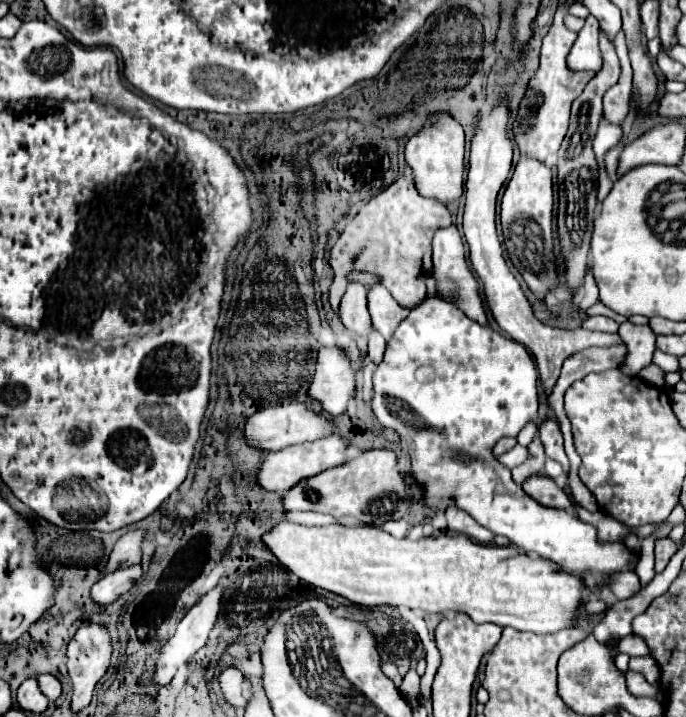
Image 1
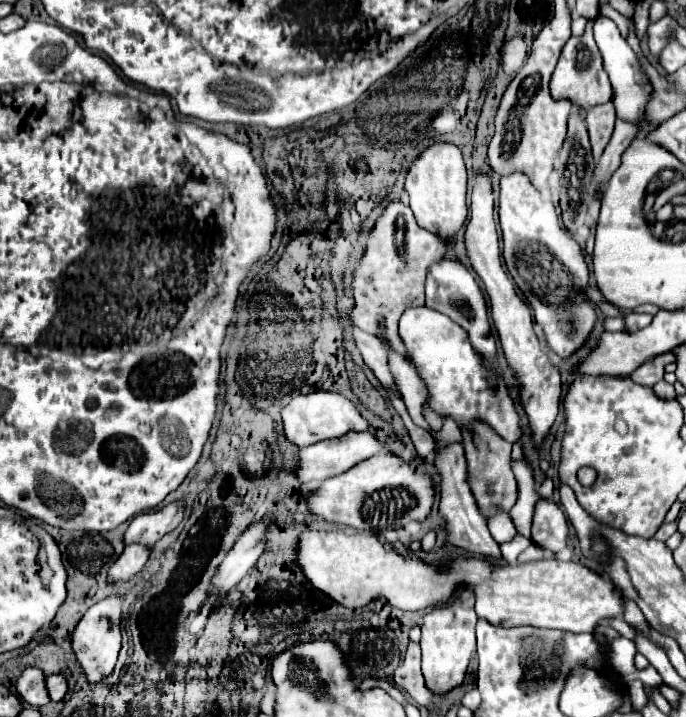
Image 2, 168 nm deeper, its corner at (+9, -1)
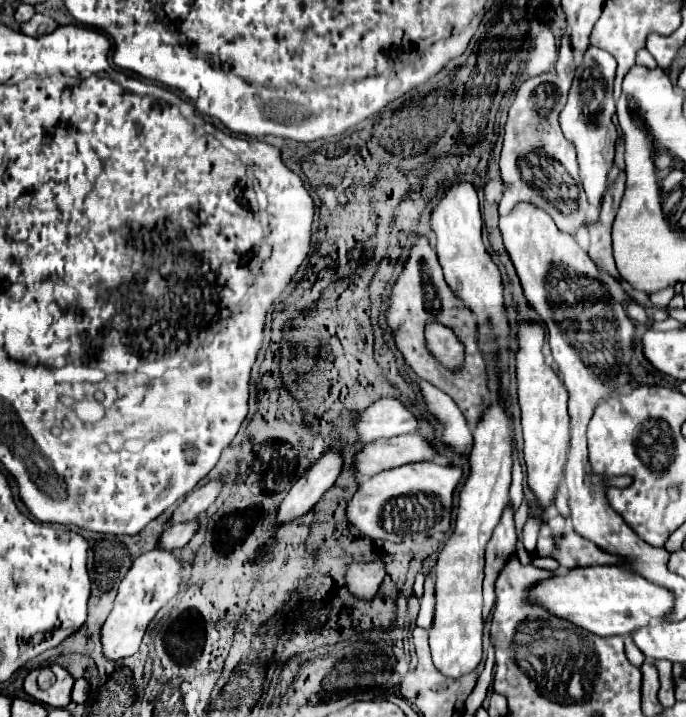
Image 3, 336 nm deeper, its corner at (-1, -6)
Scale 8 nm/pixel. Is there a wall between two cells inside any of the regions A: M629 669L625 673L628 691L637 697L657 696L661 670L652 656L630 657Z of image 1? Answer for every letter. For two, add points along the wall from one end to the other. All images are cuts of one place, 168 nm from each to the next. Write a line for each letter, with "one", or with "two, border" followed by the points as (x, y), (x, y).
A: two, border (630, 671), (638, 671), (648, 682), (657, 686)

